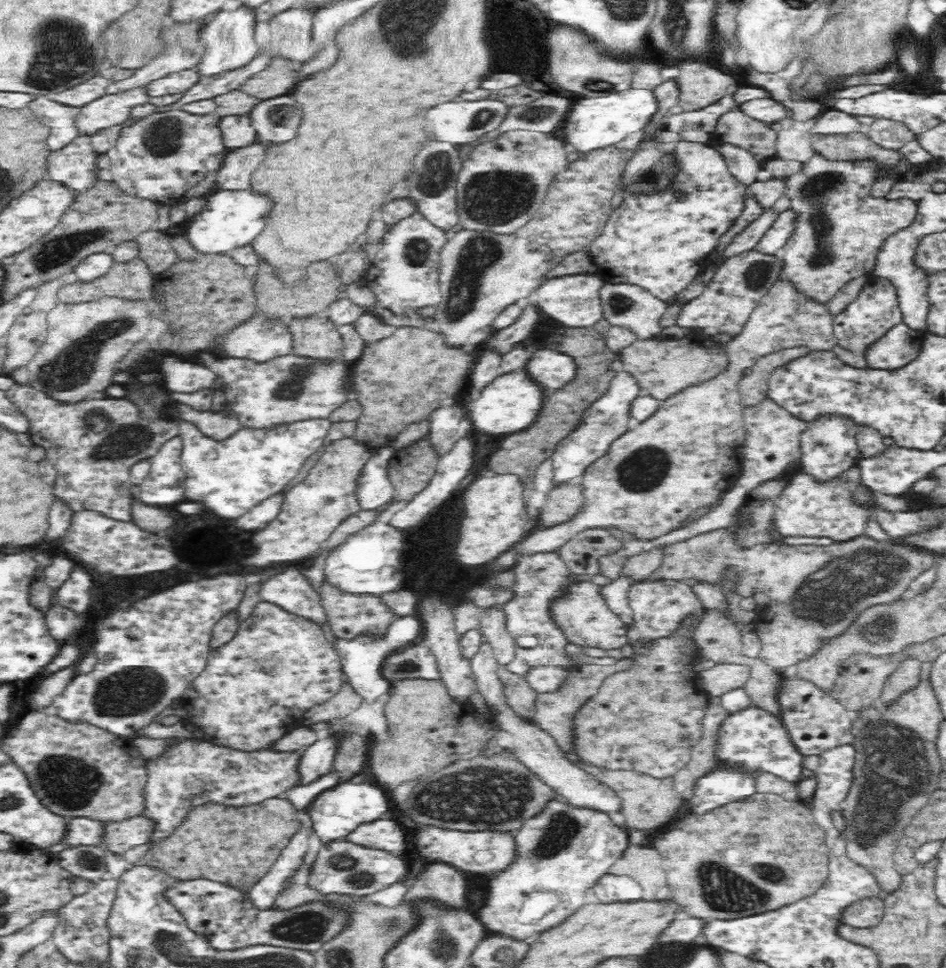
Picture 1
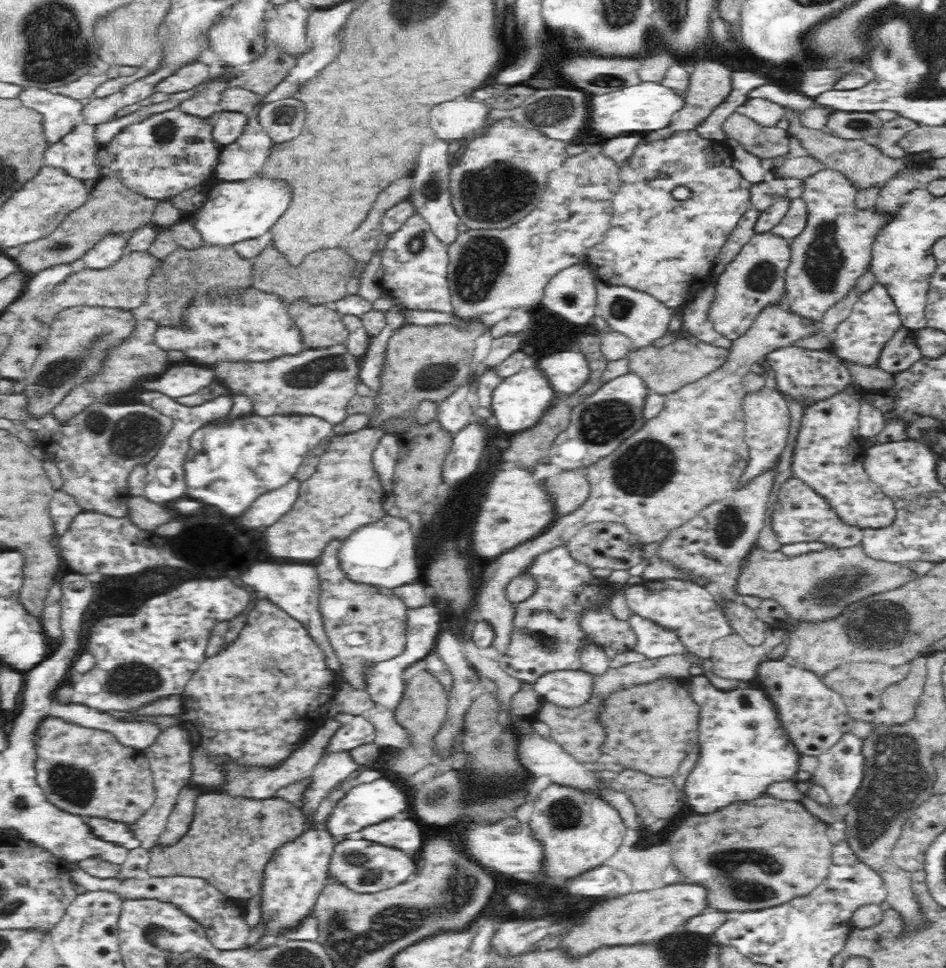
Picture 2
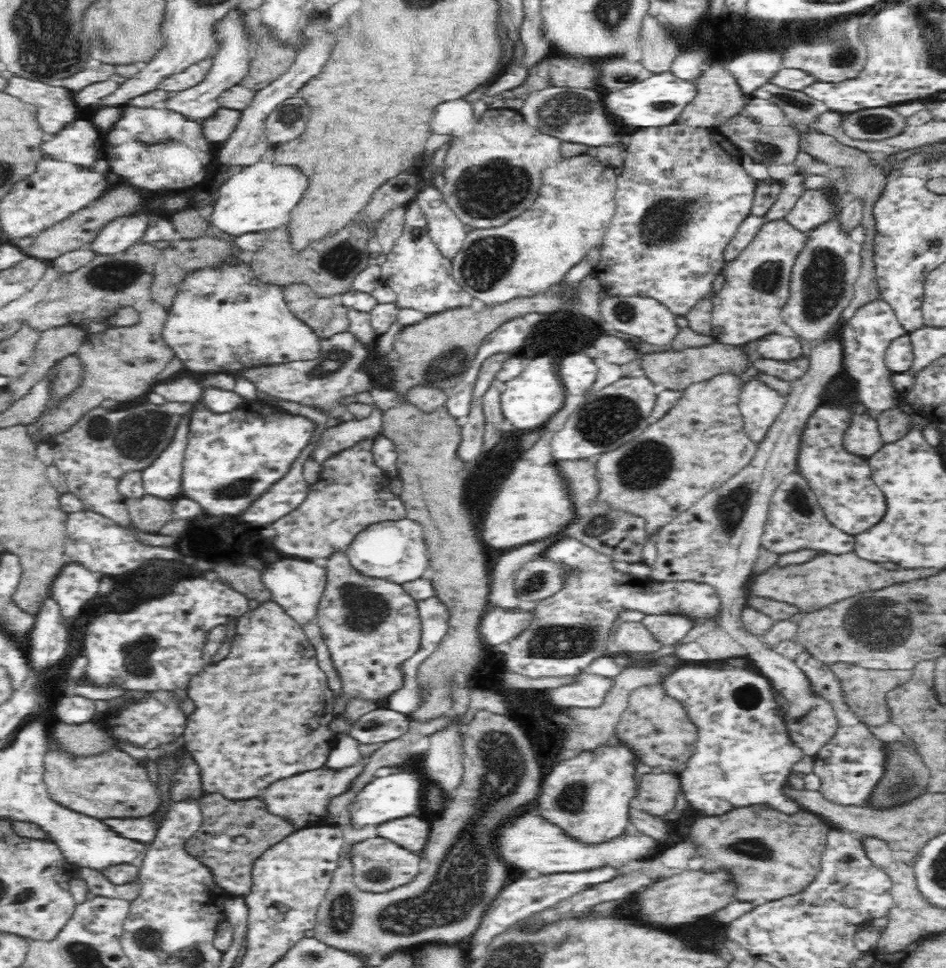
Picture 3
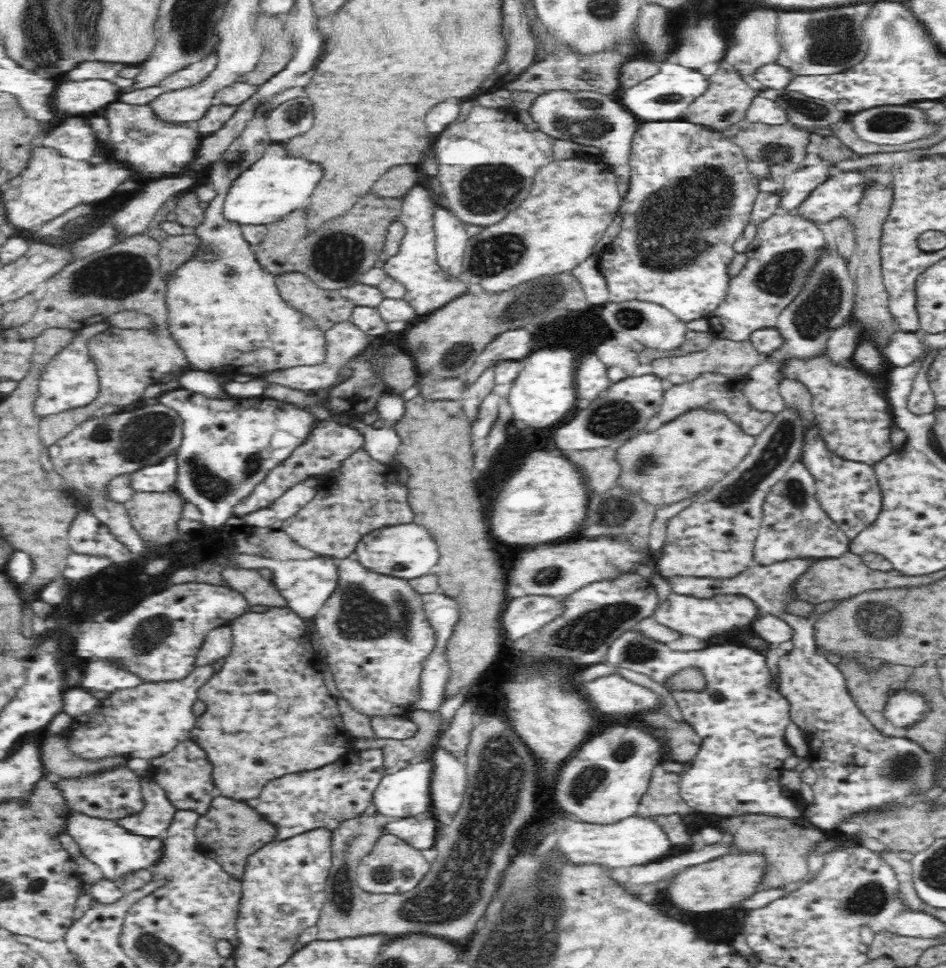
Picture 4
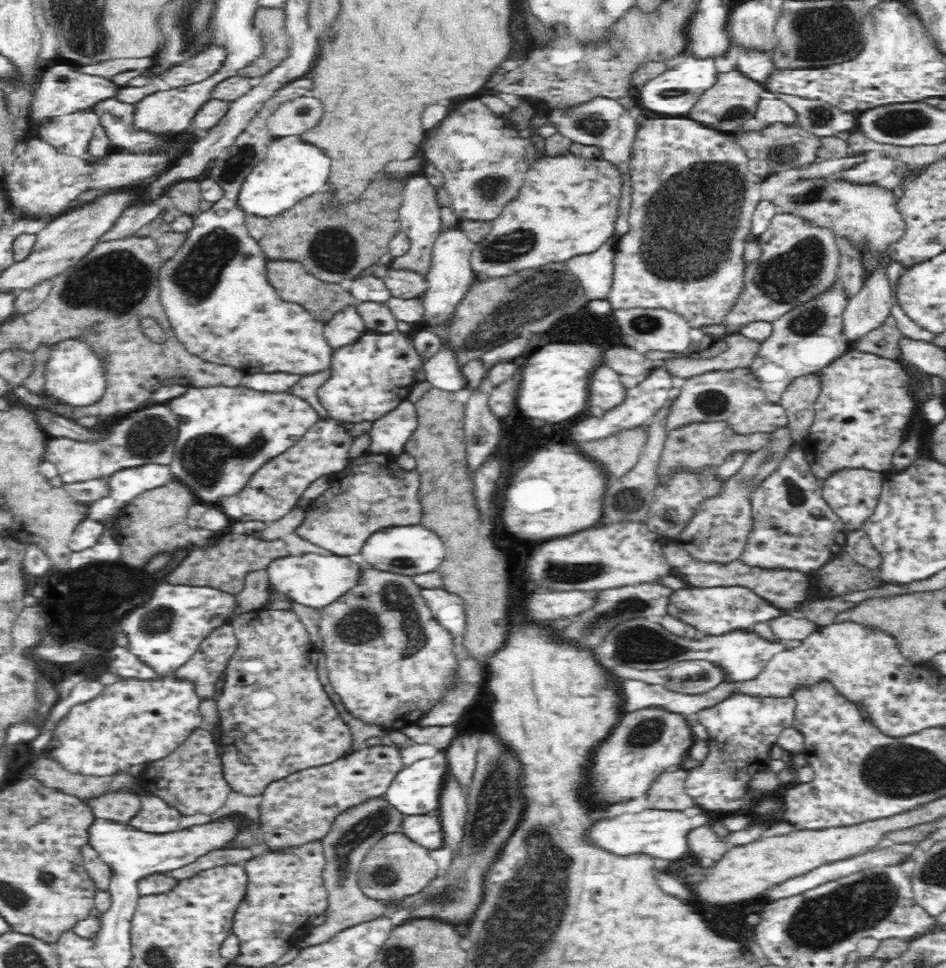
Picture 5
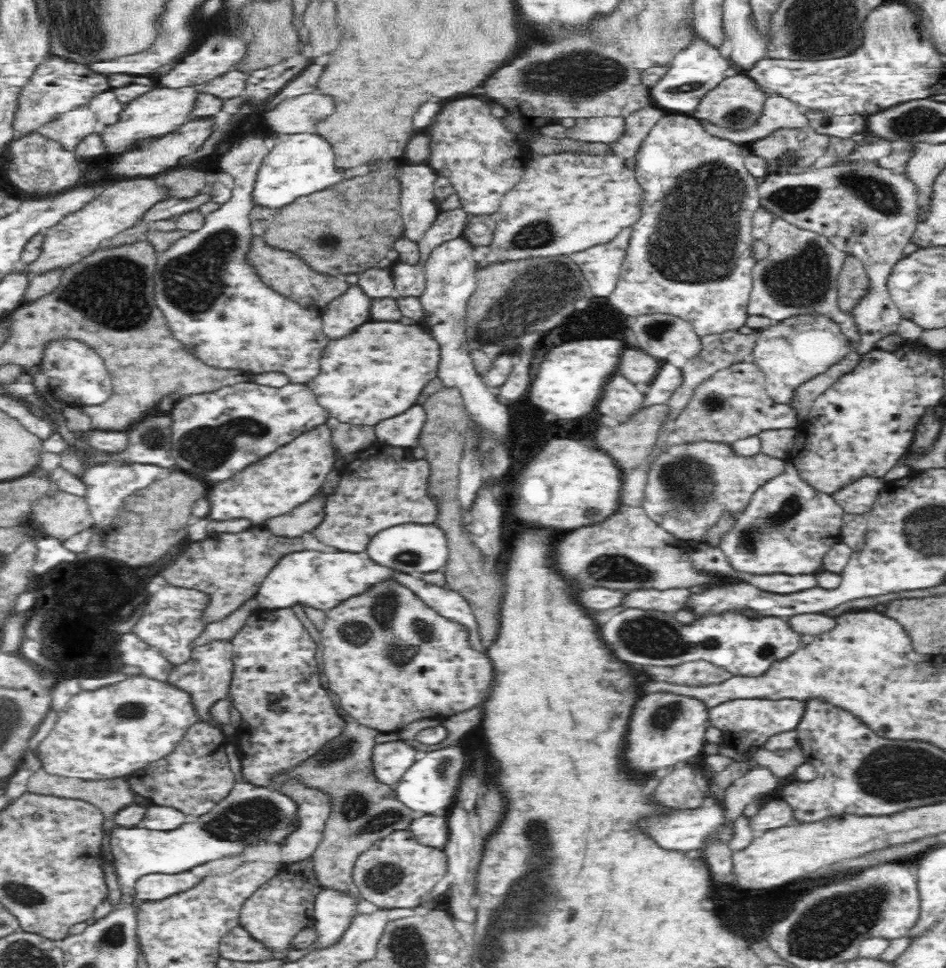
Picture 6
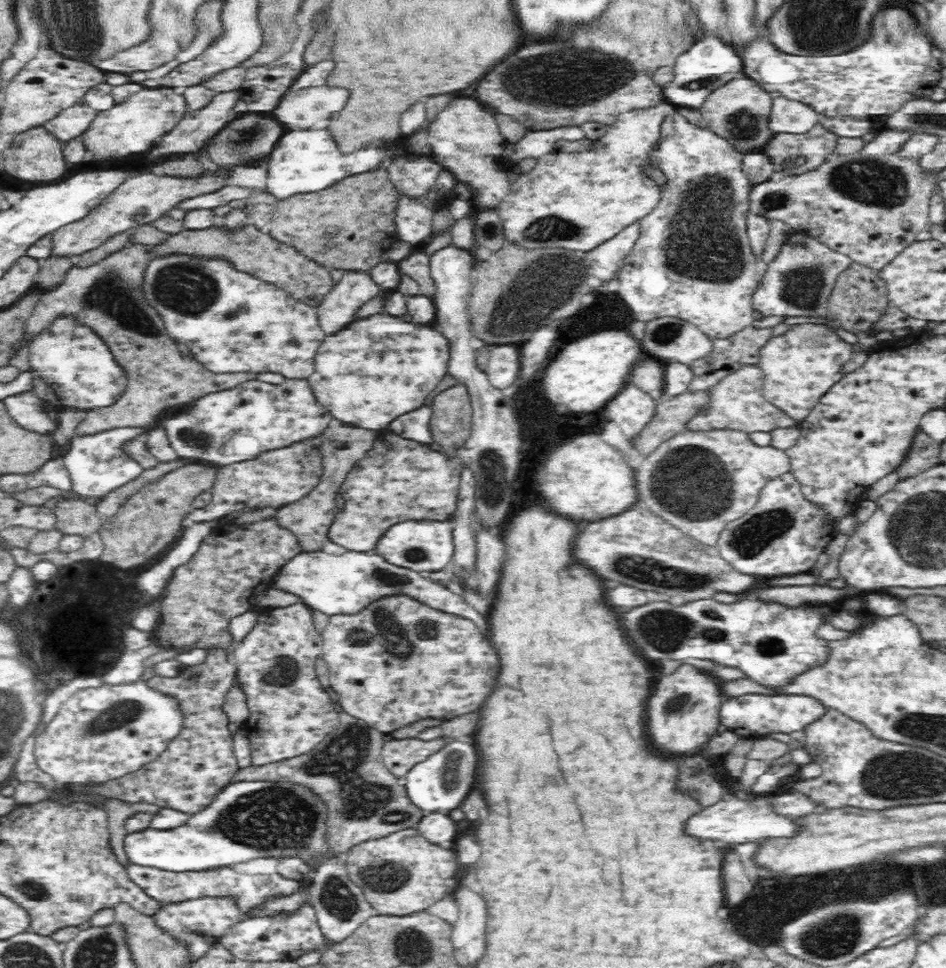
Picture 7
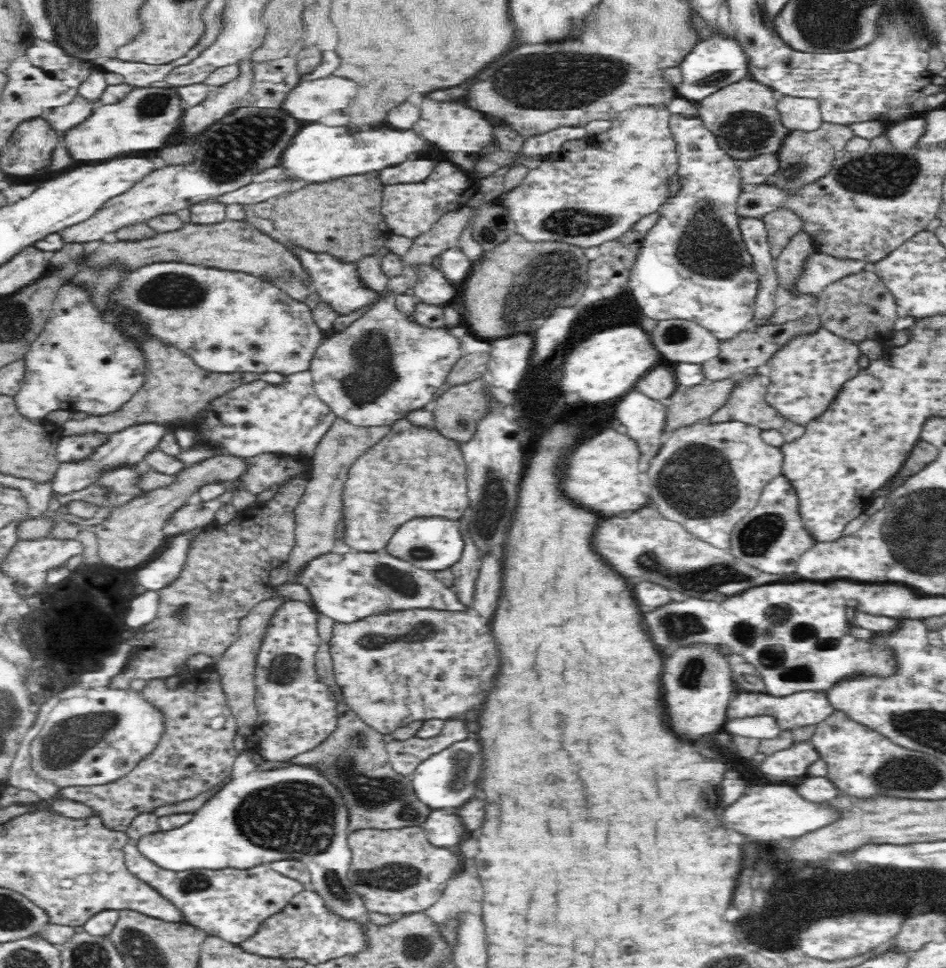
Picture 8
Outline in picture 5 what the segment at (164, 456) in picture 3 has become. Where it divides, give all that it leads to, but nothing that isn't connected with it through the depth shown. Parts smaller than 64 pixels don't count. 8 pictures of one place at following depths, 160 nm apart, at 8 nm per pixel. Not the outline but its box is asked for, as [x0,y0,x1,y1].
[87,464,174,521]

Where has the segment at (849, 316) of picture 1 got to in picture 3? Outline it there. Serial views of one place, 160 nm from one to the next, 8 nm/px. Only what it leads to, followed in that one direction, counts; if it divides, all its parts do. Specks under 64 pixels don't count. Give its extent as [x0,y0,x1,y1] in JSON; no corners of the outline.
[836,299,907,420]

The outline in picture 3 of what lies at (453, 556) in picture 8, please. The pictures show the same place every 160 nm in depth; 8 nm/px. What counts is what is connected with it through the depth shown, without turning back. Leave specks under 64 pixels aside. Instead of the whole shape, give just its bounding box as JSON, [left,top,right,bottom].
[344,520,426,584]

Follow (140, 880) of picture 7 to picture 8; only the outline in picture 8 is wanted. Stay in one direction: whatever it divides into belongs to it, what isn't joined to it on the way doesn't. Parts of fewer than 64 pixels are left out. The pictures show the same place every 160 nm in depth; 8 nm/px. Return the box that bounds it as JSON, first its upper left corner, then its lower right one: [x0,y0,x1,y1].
[123,842,306,944]

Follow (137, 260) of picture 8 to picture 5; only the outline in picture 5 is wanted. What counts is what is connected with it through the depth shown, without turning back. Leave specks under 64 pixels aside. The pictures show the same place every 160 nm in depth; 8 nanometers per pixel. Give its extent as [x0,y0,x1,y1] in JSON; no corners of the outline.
[267,260,359,323]

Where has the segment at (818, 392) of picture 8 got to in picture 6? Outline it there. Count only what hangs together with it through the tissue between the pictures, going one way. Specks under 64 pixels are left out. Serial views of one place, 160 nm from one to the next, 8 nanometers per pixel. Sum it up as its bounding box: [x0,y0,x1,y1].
[751,313,852,405]

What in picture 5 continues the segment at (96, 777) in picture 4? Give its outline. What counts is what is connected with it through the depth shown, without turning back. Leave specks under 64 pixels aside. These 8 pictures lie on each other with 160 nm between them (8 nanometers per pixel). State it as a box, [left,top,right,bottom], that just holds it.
[82,789,141,823]

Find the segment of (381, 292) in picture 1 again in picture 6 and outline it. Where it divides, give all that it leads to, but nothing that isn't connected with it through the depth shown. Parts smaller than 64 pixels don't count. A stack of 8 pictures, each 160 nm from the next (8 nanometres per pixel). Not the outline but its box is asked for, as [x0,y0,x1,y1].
[400,164,440,244]

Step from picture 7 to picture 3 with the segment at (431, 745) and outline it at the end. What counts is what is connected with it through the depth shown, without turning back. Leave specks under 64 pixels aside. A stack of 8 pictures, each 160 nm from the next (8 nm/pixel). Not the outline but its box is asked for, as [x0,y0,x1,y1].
[262,761,365,828]

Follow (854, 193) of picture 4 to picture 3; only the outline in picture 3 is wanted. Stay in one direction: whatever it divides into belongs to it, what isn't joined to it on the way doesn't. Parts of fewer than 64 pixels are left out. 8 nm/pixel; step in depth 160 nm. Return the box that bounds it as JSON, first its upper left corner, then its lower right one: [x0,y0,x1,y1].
[783,190,834,234]

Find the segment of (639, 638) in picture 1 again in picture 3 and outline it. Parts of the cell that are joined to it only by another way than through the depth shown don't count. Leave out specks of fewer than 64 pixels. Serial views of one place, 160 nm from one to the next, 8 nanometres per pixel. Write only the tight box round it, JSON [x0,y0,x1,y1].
[502,538,721,678]

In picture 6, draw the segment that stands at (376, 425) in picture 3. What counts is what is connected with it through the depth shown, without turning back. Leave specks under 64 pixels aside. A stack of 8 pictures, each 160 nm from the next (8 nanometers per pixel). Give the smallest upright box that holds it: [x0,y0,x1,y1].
[206,423,339,526]

